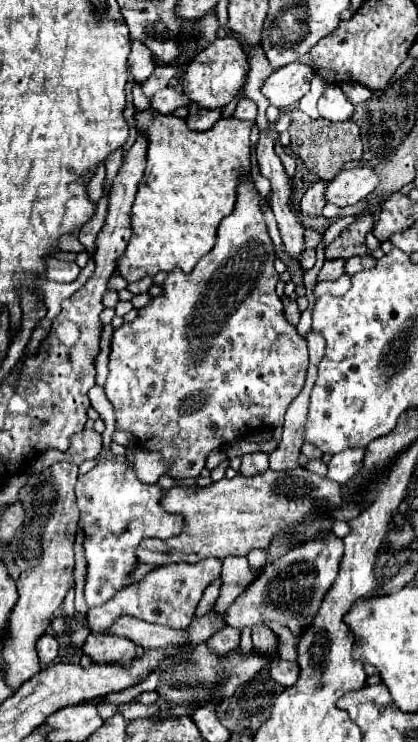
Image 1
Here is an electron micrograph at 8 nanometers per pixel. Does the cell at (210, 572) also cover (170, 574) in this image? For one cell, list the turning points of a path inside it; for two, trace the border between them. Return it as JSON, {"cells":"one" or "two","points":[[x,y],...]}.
{"cells":"one","points":[[190,574]]}

